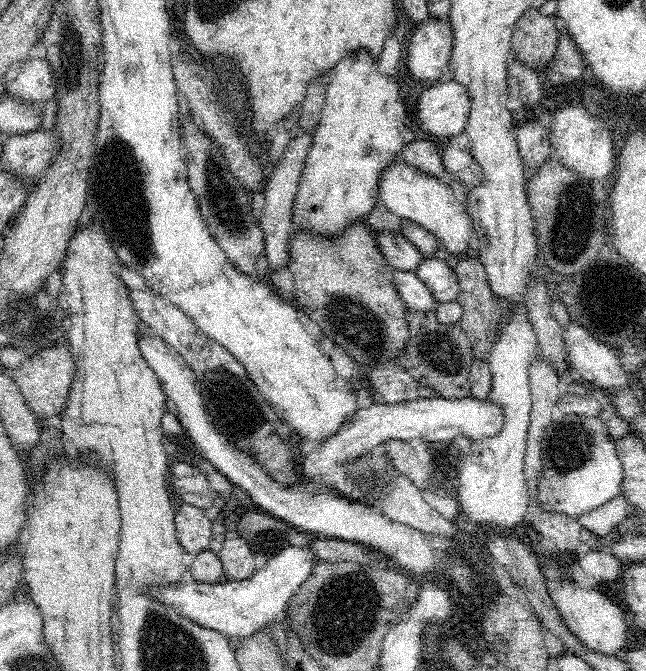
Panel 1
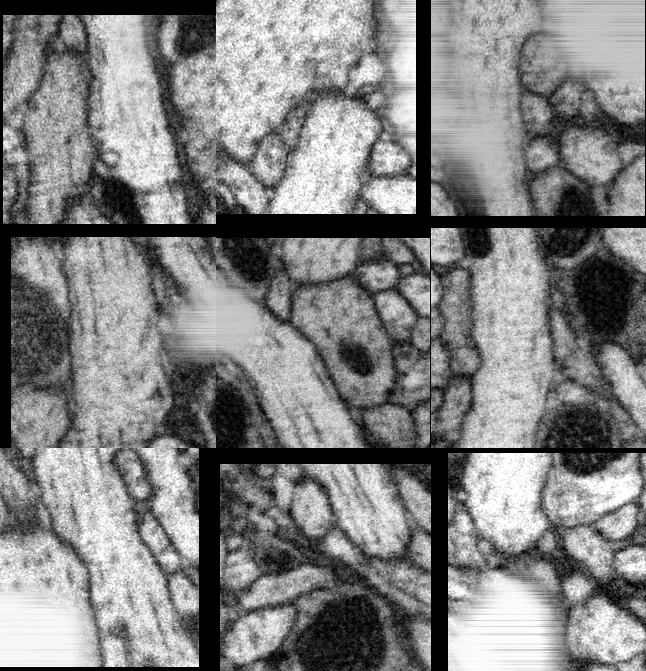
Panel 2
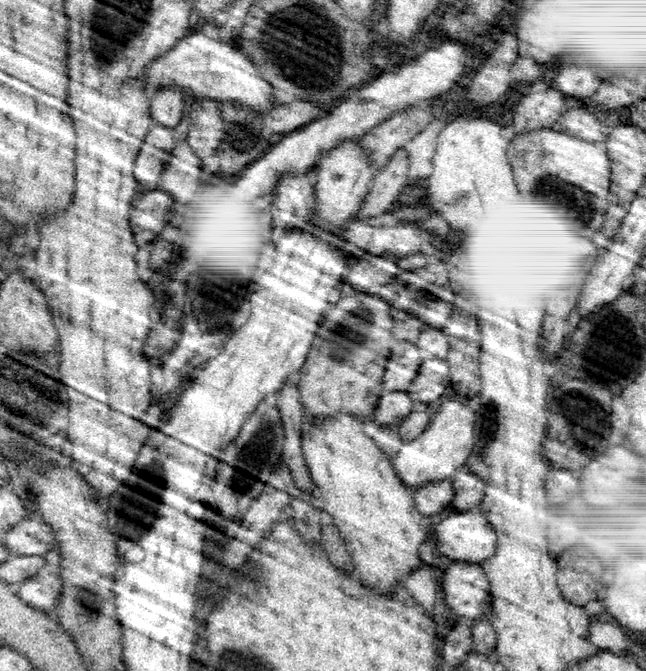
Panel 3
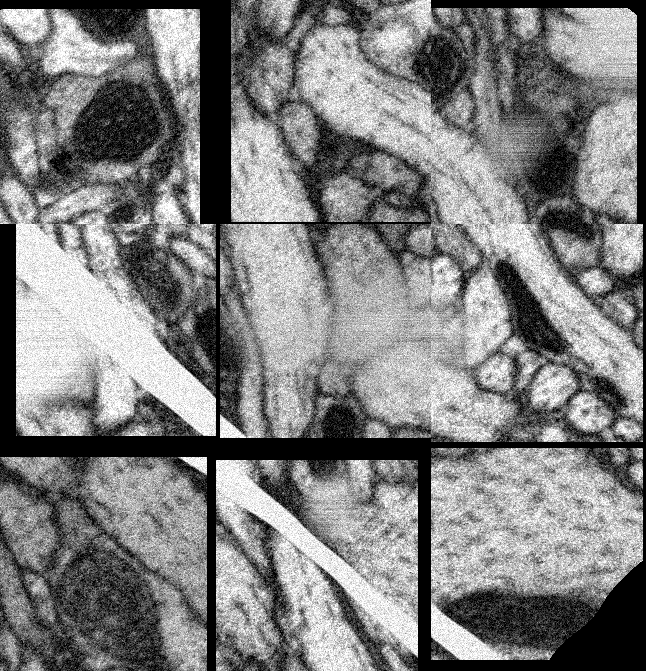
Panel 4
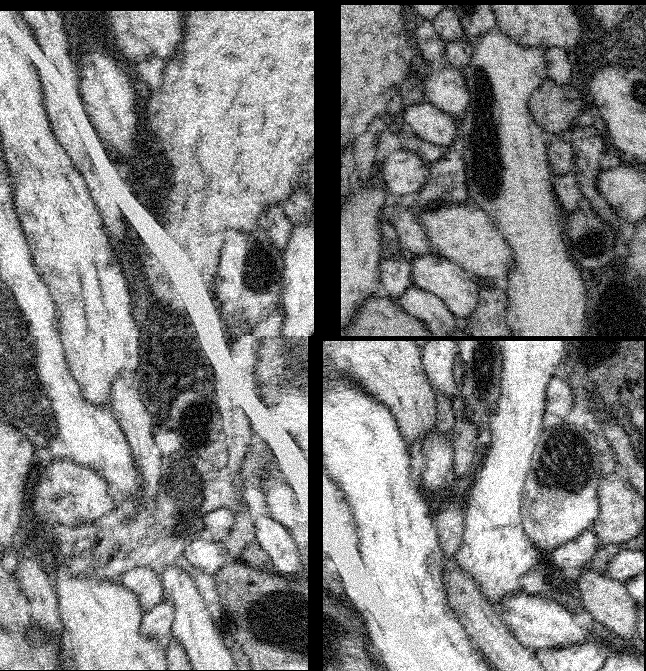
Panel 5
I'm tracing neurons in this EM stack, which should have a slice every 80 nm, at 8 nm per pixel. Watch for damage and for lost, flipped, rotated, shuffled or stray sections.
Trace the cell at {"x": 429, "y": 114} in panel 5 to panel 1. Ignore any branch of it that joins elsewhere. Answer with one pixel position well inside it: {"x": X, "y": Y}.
{"x": 445, "y": 110}

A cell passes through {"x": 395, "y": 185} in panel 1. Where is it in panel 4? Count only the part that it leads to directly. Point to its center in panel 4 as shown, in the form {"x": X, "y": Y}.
{"x": 486, "y": 308}

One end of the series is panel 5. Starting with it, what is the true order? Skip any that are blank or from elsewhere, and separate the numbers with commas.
5, 4, 2, 3, 1

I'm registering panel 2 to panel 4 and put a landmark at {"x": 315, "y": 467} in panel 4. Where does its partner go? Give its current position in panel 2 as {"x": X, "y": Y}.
{"x": 233, "y": 264}

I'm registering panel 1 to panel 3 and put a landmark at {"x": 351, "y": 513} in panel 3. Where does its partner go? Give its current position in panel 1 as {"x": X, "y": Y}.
{"x": 331, "y": 155}

